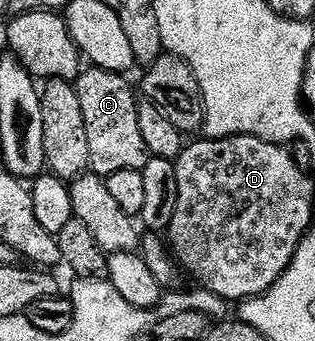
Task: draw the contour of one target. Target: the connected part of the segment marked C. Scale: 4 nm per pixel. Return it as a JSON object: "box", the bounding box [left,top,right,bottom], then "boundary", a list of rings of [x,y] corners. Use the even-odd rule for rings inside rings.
{"box":[76,66,152,178],"boundary":[[[90,66],[76,81],[80,111],[84,113],[84,130],[88,130],[90,172],[95,176],[105,178],[119,170],[141,172],[142,167],[152,159],[148,146],[144,146],[144,137],[140,134],[140,100],[135,85],[133,88],[126,79],[123,73]]]}

